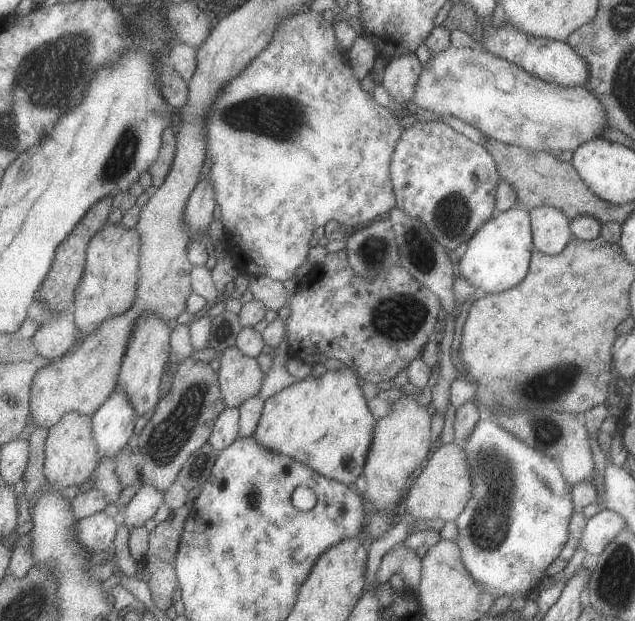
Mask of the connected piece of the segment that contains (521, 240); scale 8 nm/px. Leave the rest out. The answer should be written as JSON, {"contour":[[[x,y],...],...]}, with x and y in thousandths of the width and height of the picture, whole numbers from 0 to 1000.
{"contour":[[[802,337],[757,362],[737,388],[735,404],[723,420],[723,443],[732,446],[754,473],[789,472],[817,459],[836,427],[841,391],[831,338]]]}

